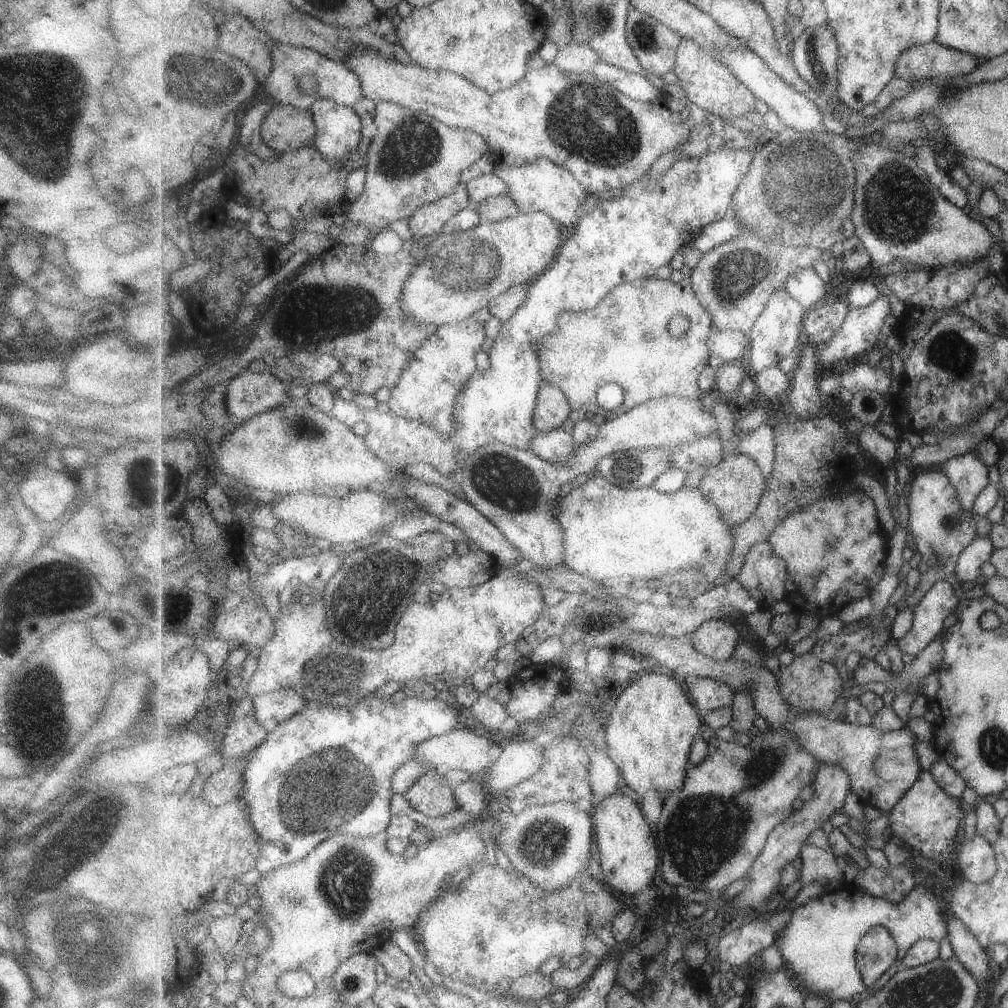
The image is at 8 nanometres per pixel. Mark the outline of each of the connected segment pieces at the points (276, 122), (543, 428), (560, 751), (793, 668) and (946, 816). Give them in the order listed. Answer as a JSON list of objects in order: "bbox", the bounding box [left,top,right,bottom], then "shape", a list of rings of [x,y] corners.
[{"bbox":[263,104,316,155],"shape":[[[275,104],[263,121],[263,142],[281,155],[313,146],[315,140],[316,119],[310,110]]]},{"bbox":[535,385,572,433],"shape":[[[555,385],[541,387],[535,410],[535,427],[541,433],[559,429],[572,416],[572,406],[564,390]]]},{"bbox":[507,735,593,806],"shape":[[[579,735],[564,738],[557,744],[546,747],[545,760],[541,770],[527,780],[517,783],[507,789],[507,796],[513,800],[521,800],[527,806],[548,805],[559,801],[576,803],[577,800],[593,801],[592,786],[590,783],[590,754],[587,744],[577,740]]]},{"bbox":[776,652,843,718],"shape":[[[806,652],[798,659],[793,660],[789,666],[779,666],[776,675],[780,685],[784,699],[796,709],[802,711],[815,711],[826,717],[833,718],[830,708],[833,708],[835,700],[841,696],[843,692],[843,684],[841,684],[841,676],[835,668],[833,661],[824,662],[819,660],[817,656],[812,656],[811,652]]]},{"bbox":[889,770,961,862],"shape":[[[922,770],[916,784],[889,812],[889,827],[893,834],[905,842],[905,846],[915,848],[922,856],[935,862],[947,862],[953,852],[958,852],[957,832],[961,826],[961,800],[949,796],[935,780],[933,773]]]}]

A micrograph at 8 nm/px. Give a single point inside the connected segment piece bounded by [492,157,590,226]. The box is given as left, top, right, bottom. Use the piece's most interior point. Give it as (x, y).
(543, 185)

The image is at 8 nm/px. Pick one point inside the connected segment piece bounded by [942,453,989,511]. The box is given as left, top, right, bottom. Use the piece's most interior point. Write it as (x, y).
(968, 473)

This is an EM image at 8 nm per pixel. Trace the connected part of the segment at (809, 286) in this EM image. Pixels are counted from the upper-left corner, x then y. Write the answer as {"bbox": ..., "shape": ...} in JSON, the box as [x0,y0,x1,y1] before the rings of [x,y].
{"bbox":[786,268,830,310],"shape":[[[813,268],[798,270],[789,275],[786,291],[809,310],[821,304],[830,295],[829,286]]]}

